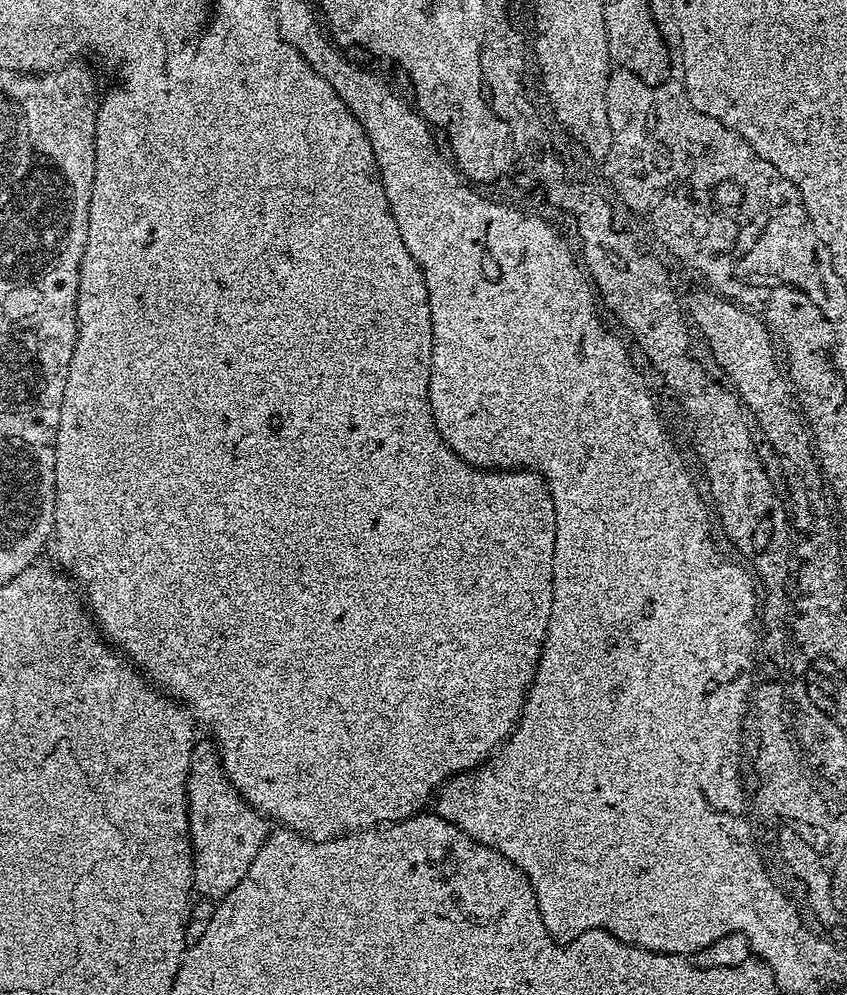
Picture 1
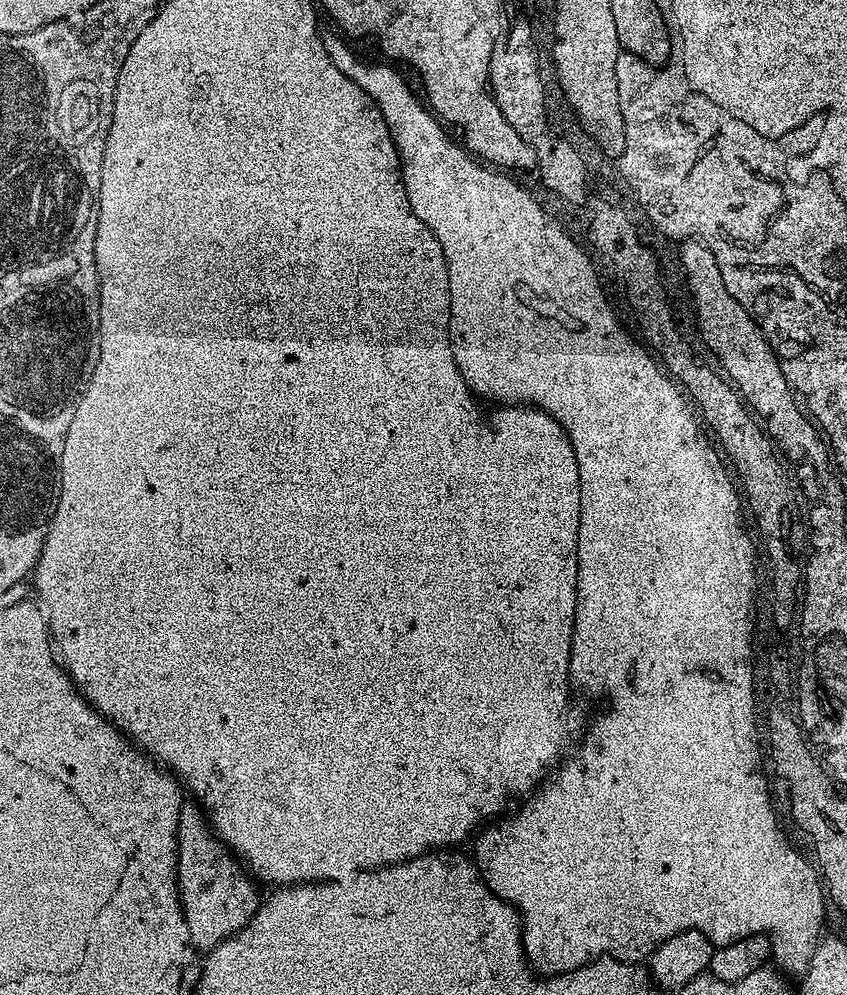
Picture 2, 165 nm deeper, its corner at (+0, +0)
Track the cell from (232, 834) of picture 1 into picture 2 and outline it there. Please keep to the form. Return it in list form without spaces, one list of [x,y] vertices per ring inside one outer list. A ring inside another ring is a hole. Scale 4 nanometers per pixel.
[[[240,866],[222,868],[214,878],[200,882],[202,874],[184,874],[184,887],[180,889],[184,922],[187,925],[189,943],[193,946],[213,948],[227,940],[238,929],[248,924],[250,918],[260,908],[262,896],[259,896],[257,883],[248,877]]]

